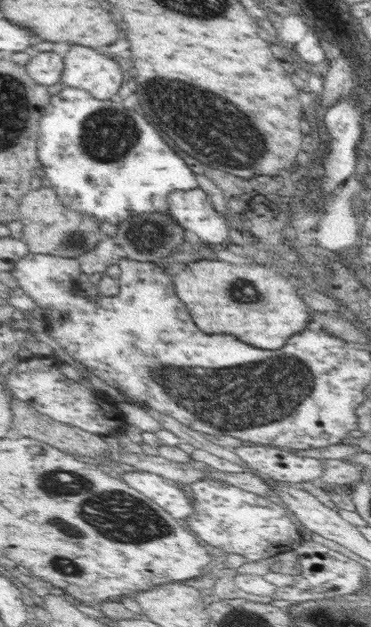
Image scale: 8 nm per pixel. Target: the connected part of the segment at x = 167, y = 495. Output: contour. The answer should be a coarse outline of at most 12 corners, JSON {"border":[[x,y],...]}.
{"border":[[127,468],[120,479],[176,519],[194,507],[178,483]]}

